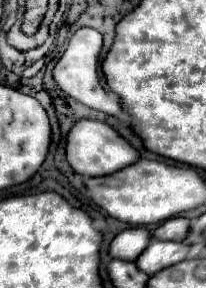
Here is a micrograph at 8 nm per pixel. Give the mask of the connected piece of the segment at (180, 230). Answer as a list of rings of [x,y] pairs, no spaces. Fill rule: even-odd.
[[[168,219],[152,231],[152,241],[182,241],[188,235],[188,219]]]

